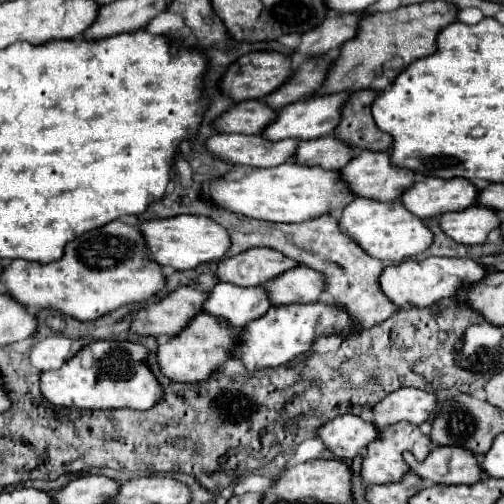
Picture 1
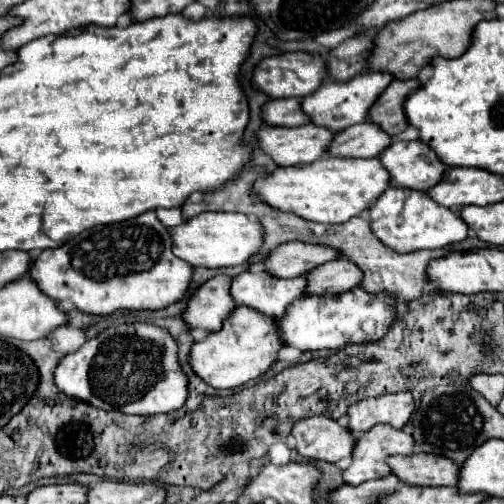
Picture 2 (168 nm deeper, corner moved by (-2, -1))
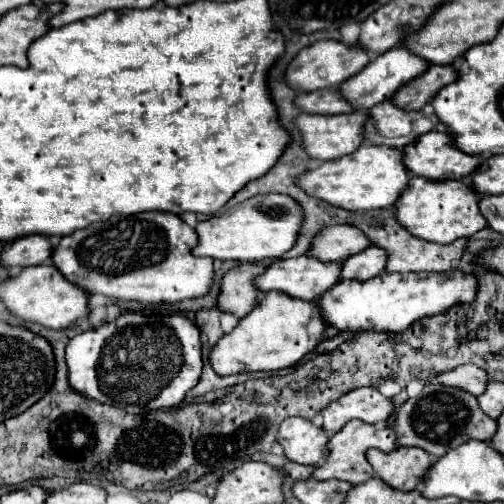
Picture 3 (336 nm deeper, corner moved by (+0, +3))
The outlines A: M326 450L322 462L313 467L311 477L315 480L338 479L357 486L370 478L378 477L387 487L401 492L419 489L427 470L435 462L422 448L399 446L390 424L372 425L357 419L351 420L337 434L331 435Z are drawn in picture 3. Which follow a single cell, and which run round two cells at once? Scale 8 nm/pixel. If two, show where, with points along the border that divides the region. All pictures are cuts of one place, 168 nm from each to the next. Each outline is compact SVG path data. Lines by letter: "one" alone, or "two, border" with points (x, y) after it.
A: two, border (399, 447), (391, 451), (370, 448), (364, 454), (365, 460), (375, 476)

